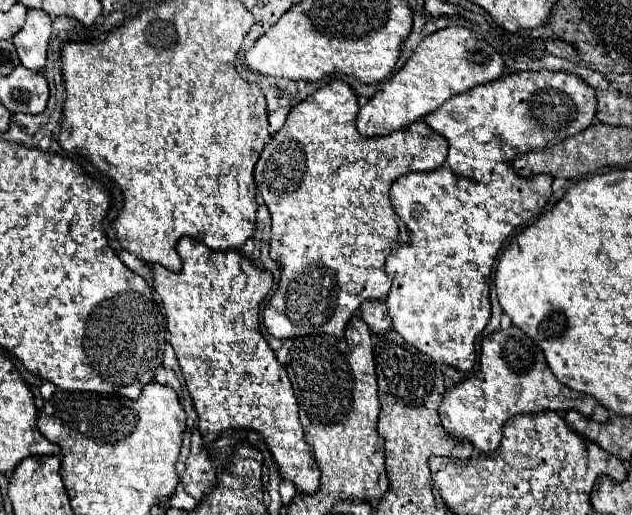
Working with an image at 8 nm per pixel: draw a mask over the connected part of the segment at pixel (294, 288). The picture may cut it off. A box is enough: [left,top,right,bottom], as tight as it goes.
[254,80,448,340]

